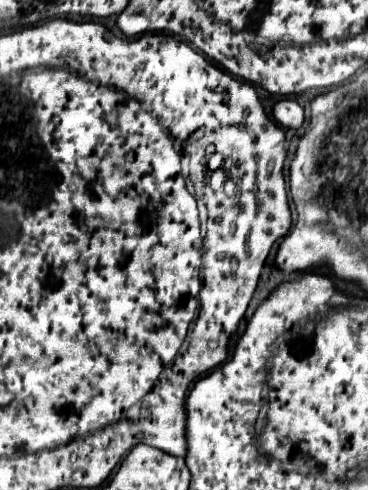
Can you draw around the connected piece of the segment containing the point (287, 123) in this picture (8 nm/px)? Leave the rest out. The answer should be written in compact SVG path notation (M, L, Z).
M280 100L272 108L272 116L284 128L300 128L304 122L304 110L294 100Z

